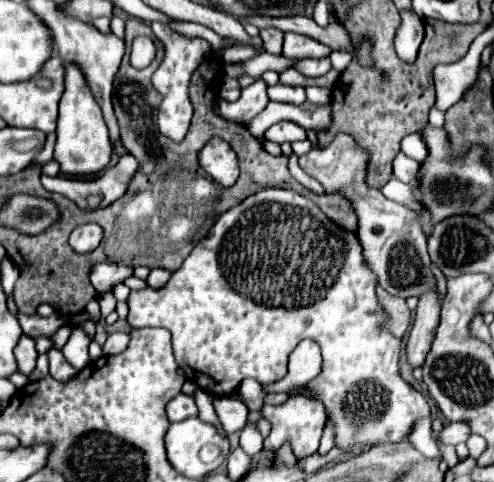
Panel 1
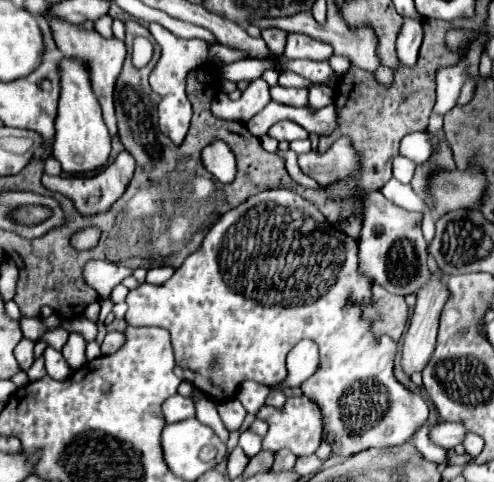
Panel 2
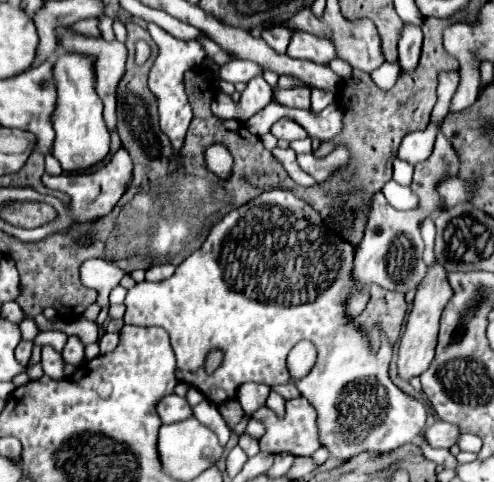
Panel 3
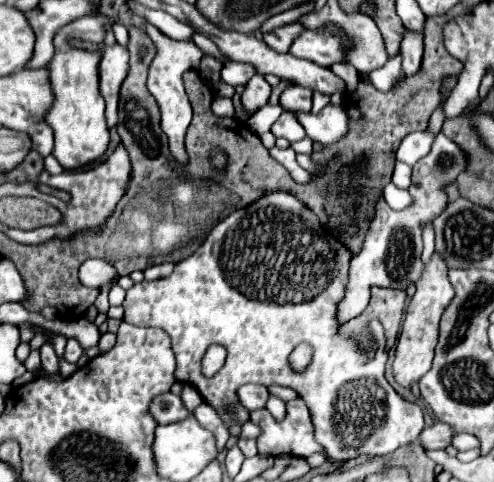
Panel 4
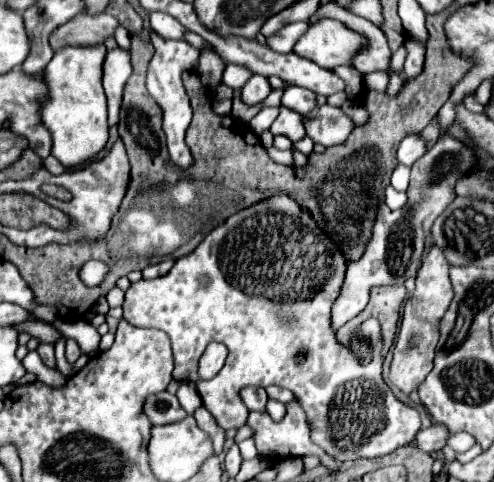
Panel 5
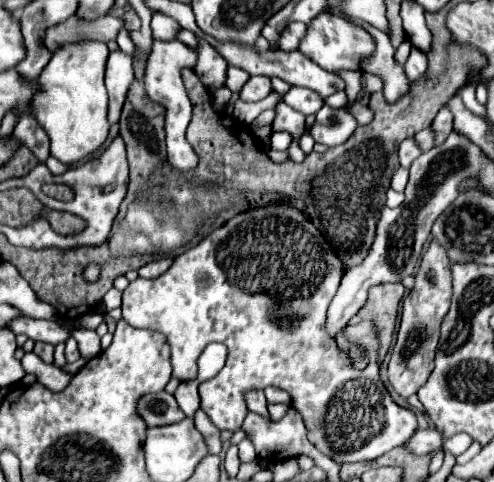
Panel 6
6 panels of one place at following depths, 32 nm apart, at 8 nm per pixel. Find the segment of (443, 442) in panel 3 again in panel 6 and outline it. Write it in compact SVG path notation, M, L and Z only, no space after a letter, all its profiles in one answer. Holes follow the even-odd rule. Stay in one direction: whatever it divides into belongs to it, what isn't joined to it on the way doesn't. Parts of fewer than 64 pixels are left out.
M280 204L276 208L256 208L254 212L246 212L246 214L240 214L240 216L234 216L232 220L228 220L224 226L214 230L210 236L206 236L198 246L178 254L174 258L174 264L162 274L158 276L156 280L146 280L146 278L138 277L134 282L128 284L128 288L123 291L122 296L122 318L134 326L134 328L150 328L150 330L156 330L160 334L166 336L168 344L170 344L170 360L172 360L172 368L174 368L174 376L178 380L194 380L196 374L198 374L198 366L196 366L196 360L198 356L202 354L202 350L206 348L208 342L222 342L226 348L228 348L228 358L226 358L226 366L216 374L216 378L212 380L206 380L200 384L200 410L206 412L206 416L210 418L210 422L220 428L220 430L230 430L230 432L236 432L244 420L244 416L248 414L248 408L246 408L246 392L250 390L264 390L266 386L278 386L282 390L286 390L290 394L290 404L294 410L300 412L304 424L306 424L306 430L308 430L308 440L312 440L312 444L322 452L326 454L328 458L332 458L334 462L338 464L348 464L348 462L364 462L364 460L374 460L382 454L386 454L388 450L392 448L398 448L402 446L412 434L412 438L404 444L404 448L414 454L414 456L424 456L424 454L430 454L430 452L436 452L442 448L442 436L440 432L436 432L436 428L426 428L426 430L416 430L416 414L406 410L406 408L400 408L398 404L392 402L388 390L384 388L382 380L380 380L380 366L378 362L372 358L368 362L368 366L364 370L356 370L350 366L348 358L344 358L336 346L336 342L332 338L326 336L324 332L324 316L326 316L326 308L332 300L332 296L336 294L336 288L340 284L340 278L342 278L344 270L340 268L340 260L336 260L336 254L334 250L330 248L330 244L324 240L324 236L314 228L314 224L302 214L302 212L296 212L294 208L288 208L288 204Z

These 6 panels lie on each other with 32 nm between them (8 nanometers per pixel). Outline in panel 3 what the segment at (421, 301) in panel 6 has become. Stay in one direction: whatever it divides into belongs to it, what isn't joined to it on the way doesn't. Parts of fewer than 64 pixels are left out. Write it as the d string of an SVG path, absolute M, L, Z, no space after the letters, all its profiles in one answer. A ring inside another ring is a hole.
M434 260L434 264L428 266L428 272L426 272L424 280L418 286L416 298L414 298L414 302L410 306L410 312L406 316L406 322L404 322L404 332L402 332L402 338L400 338L398 360L396 360L398 376L402 380L410 382L414 376L420 376L422 372L426 372L426 368L430 368L430 362L434 358L436 338L438 338L438 320L440 320L440 314L442 314L444 306L452 298L452 294L454 292L452 292L450 284L448 284L444 264Z

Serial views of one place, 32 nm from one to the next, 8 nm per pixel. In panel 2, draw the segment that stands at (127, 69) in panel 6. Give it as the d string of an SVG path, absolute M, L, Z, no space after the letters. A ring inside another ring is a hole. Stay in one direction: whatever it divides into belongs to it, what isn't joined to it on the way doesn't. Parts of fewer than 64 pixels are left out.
M50 20L52 24L52 32L54 32L54 40L56 40L56 46L60 48L62 56L66 58L78 58L78 60L86 60L88 68L90 68L90 80L92 80L92 90L96 92L100 104L102 104L102 112L104 112L104 122L110 130L110 134L116 134L116 114L114 114L114 86L116 86L116 80L122 72L122 66L124 66L124 58L126 58L126 46L124 42L112 38L112 40L106 40L102 38L98 32L86 32L82 30L80 26L76 24L68 24L64 20Z

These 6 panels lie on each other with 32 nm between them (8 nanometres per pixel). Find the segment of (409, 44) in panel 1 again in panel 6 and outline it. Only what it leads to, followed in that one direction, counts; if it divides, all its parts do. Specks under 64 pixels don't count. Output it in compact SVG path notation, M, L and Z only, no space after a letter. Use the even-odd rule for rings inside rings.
M412 50L406 64L404 64L404 68L408 72L408 78L412 82L416 82L418 78L426 76L426 72L428 72L428 58L420 50Z

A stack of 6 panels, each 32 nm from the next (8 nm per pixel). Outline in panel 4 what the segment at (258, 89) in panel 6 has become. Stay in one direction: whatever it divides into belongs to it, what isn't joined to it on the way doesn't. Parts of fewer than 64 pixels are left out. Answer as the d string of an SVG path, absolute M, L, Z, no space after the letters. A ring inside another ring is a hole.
M256 74L248 80L248 84L244 86L244 92L242 92L242 104L248 112L256 112L258 108L262 108L266 102L268 102L268 96L270 96L272 88L270 84L266 82L264 76Z

